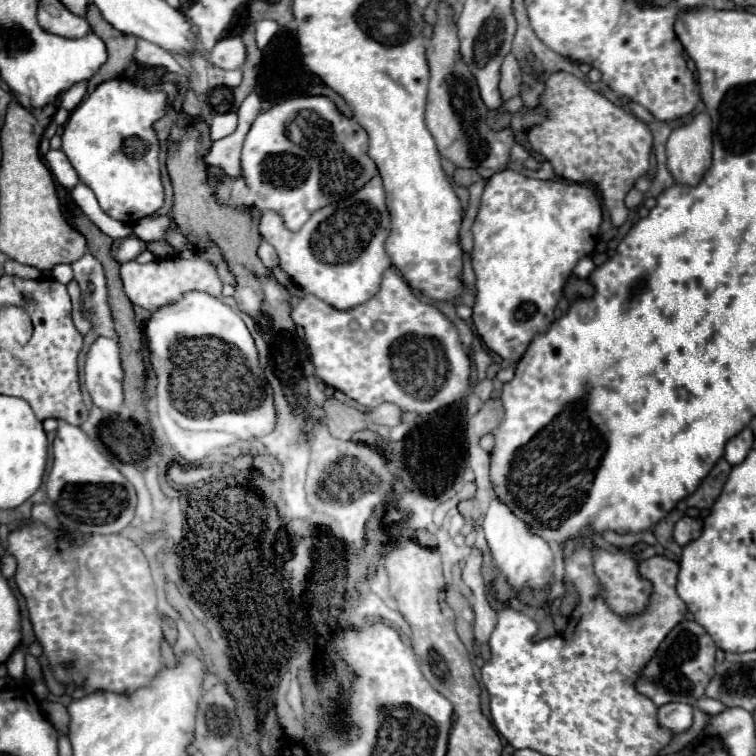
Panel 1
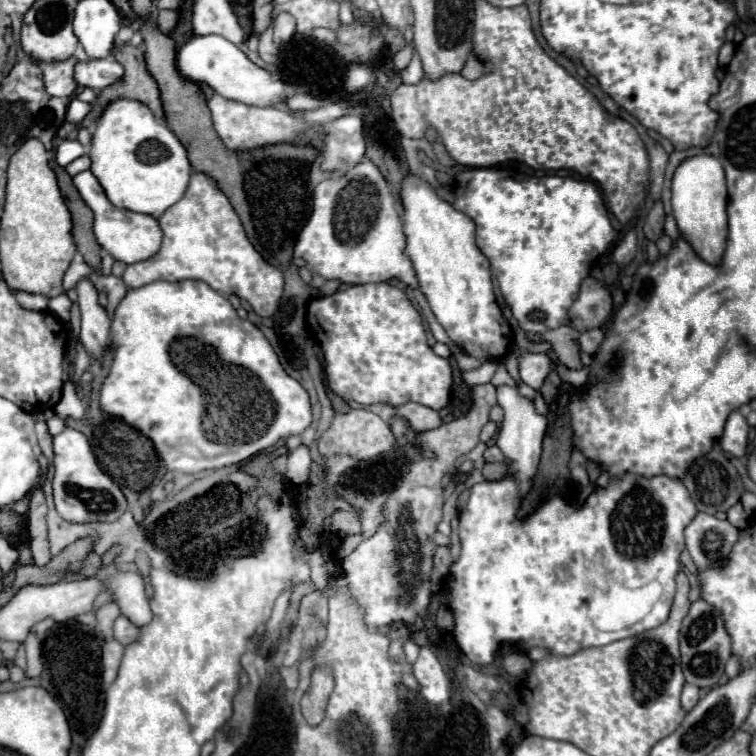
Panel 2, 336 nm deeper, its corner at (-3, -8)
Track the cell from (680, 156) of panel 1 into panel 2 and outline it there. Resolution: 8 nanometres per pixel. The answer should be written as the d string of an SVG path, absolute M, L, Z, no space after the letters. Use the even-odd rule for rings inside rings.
M698 154L686 158L672 178L672 214L678 222L678 230L692 244L700 258L710 264L718 264L724 252L728 224L726 224L726 180L720 160L712 154Z

